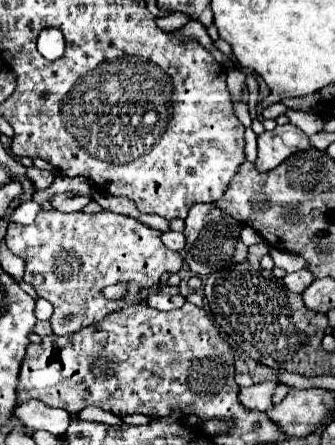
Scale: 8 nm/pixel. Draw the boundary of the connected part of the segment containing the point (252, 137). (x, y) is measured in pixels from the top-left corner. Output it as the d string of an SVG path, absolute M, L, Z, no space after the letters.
M251 127L245 129L244 153L247 161L254 162L257 158L257 135Z

